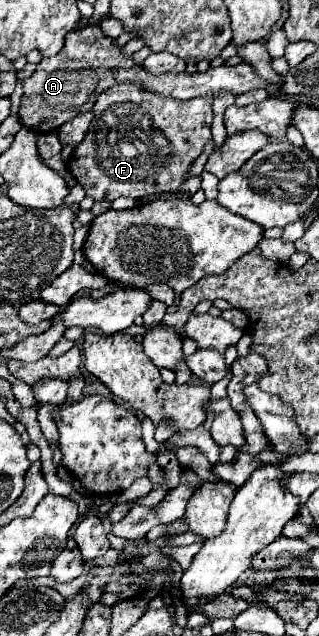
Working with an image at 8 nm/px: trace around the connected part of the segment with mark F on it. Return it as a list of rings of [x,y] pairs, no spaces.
[[[117,84],[97,96],[97,102],[93,106],[95,118],[91,122],[91,130],[87,132],[87,138],[73,150],[67,168],[93,200],[113,202],[119,196],[139,200],[155,192],[177,190],[185,182],[185,170],[211,140],[211,104],[213,98],[193,98],[189,102],[177,102],[175,98],[163,98],[161,94],[147,94],[145,90],[139,90],[139,86]]]

